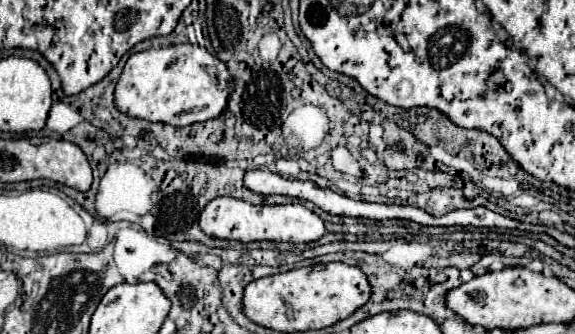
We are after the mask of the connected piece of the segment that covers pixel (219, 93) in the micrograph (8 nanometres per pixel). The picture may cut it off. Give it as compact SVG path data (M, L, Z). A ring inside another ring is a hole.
M191 43L171 45L167 49L139 51L127 59L125 69L119 77L119 83L115 87L115 105L121 113L131 117L141 117L147 121L163 121L175 127L185 127L197 121L209 121L223 115L223 111L227 111L229 107L229 97L233 87L235 87L235 81L227 65L221 59L213 57L205 47L191 45Z

